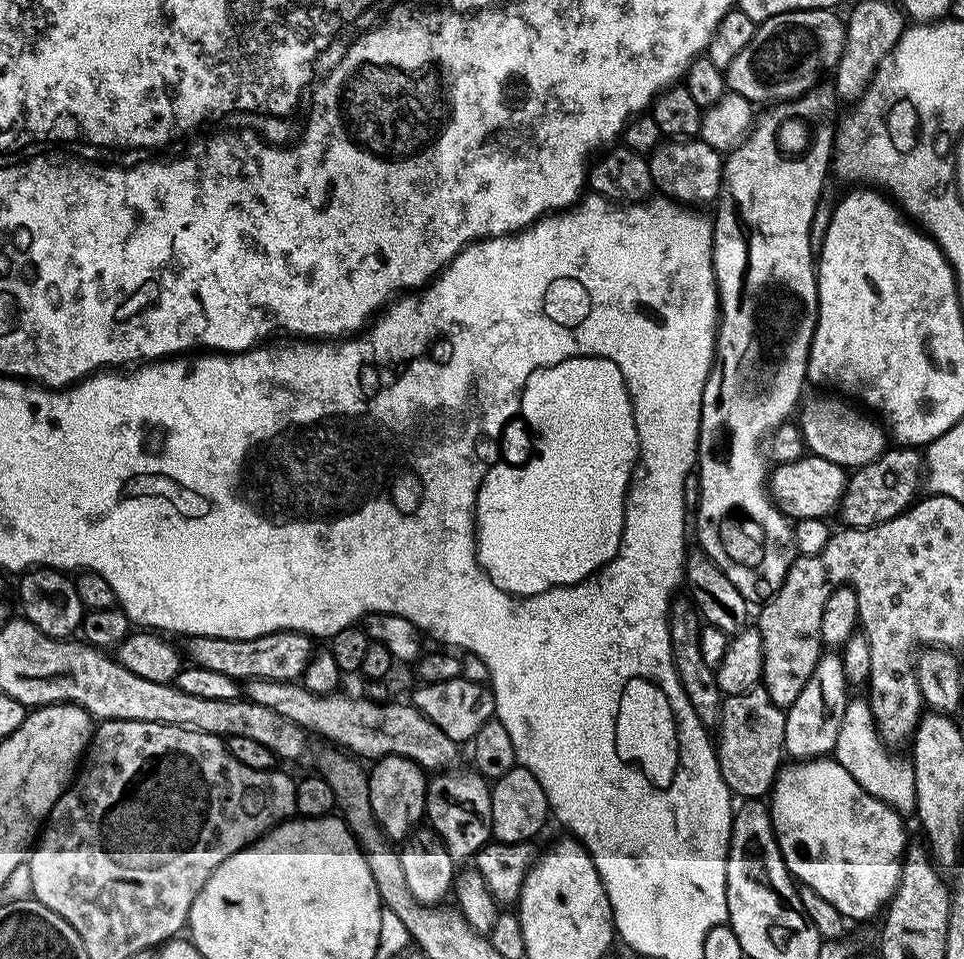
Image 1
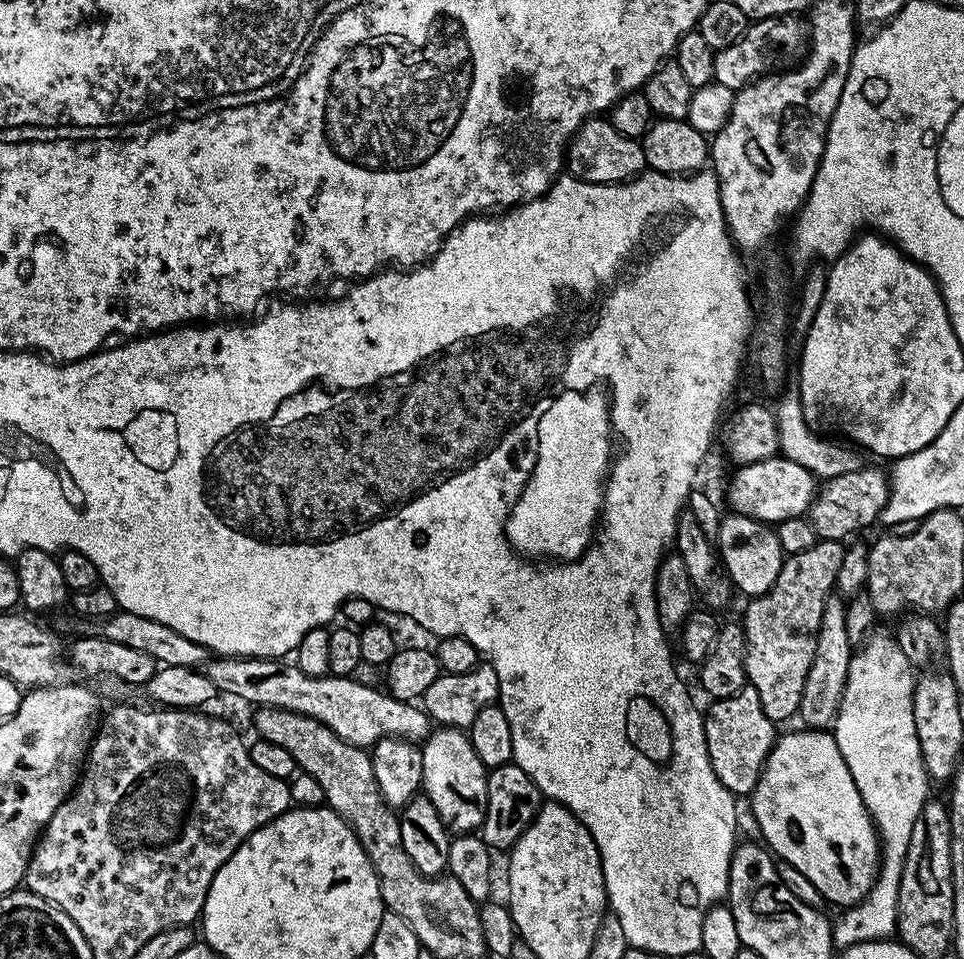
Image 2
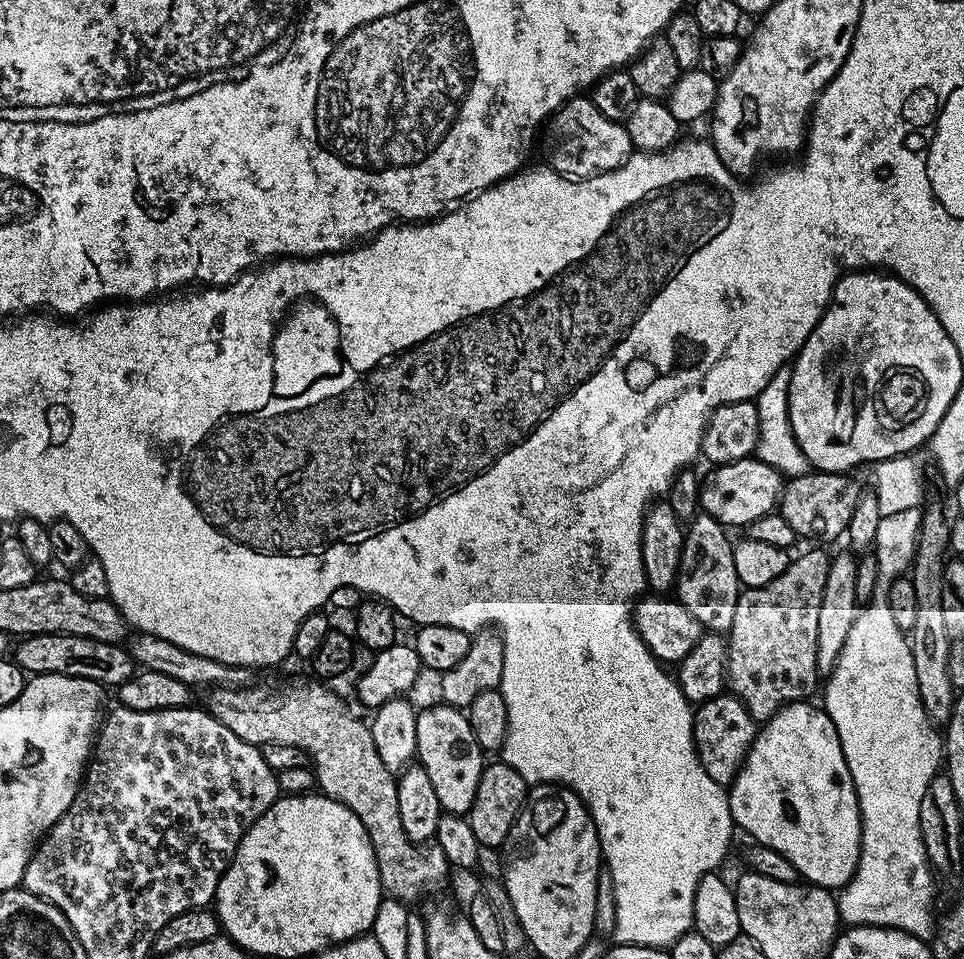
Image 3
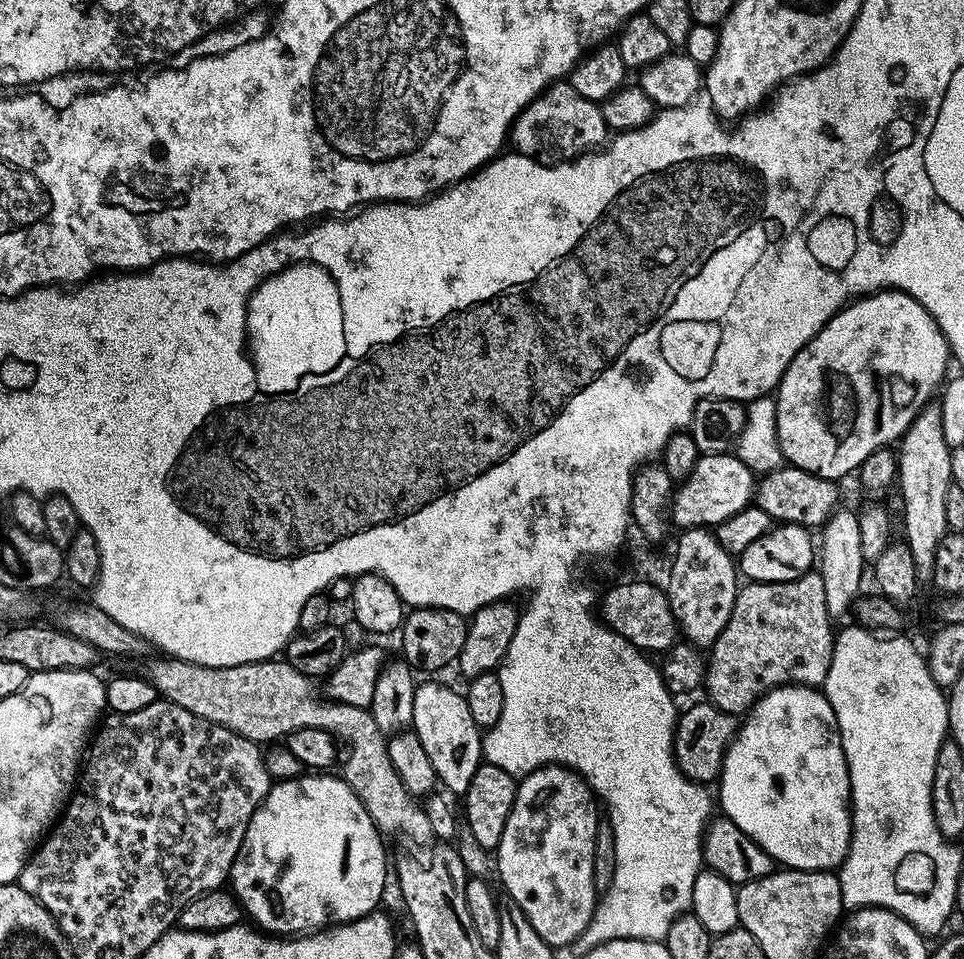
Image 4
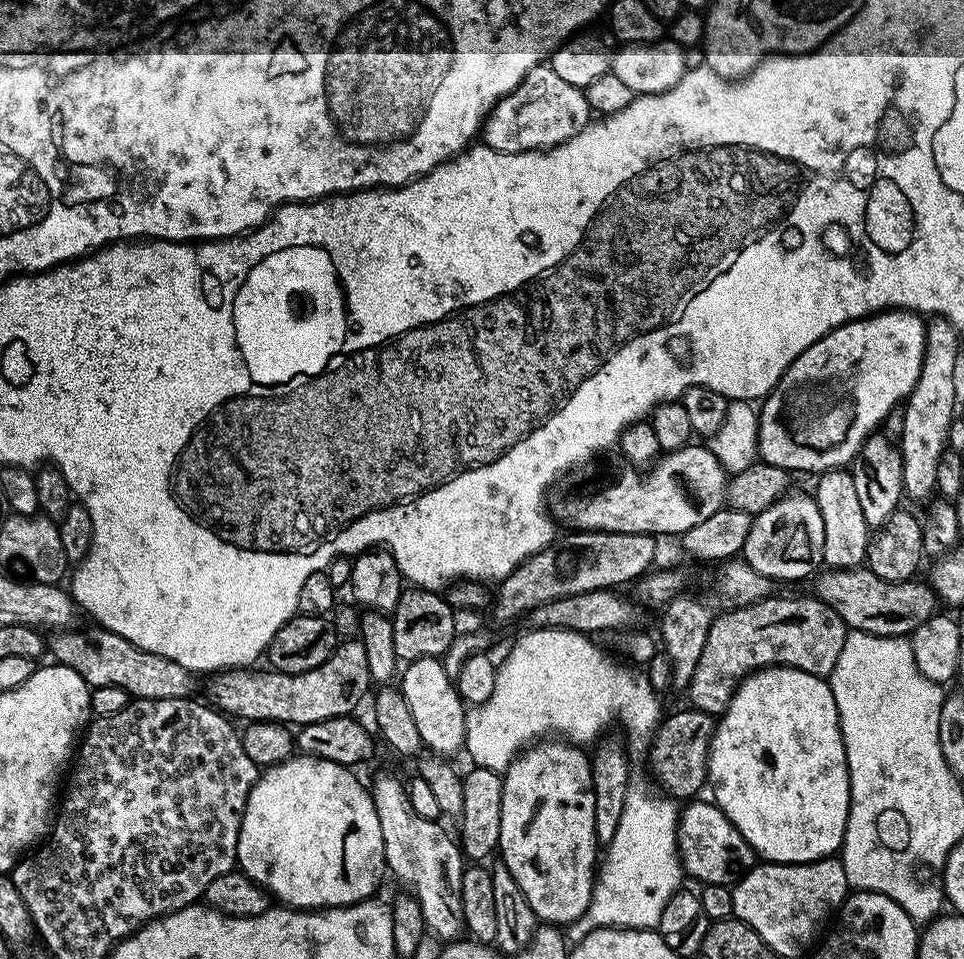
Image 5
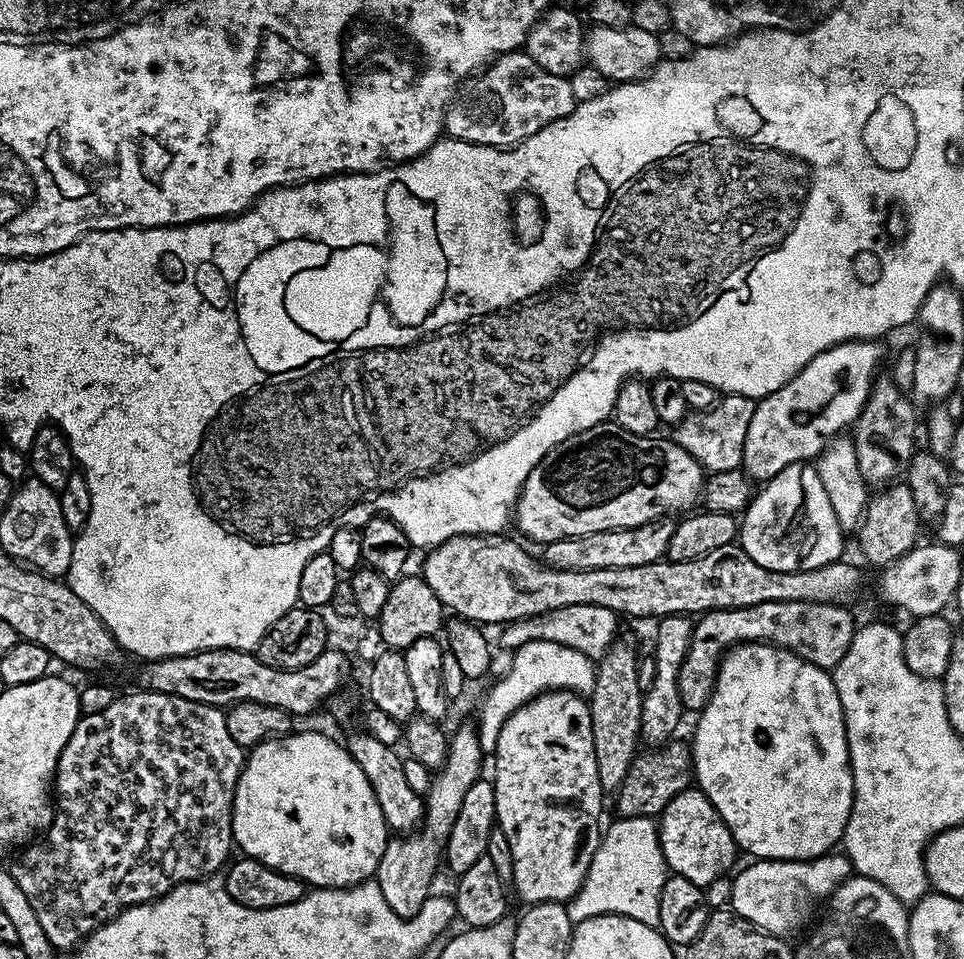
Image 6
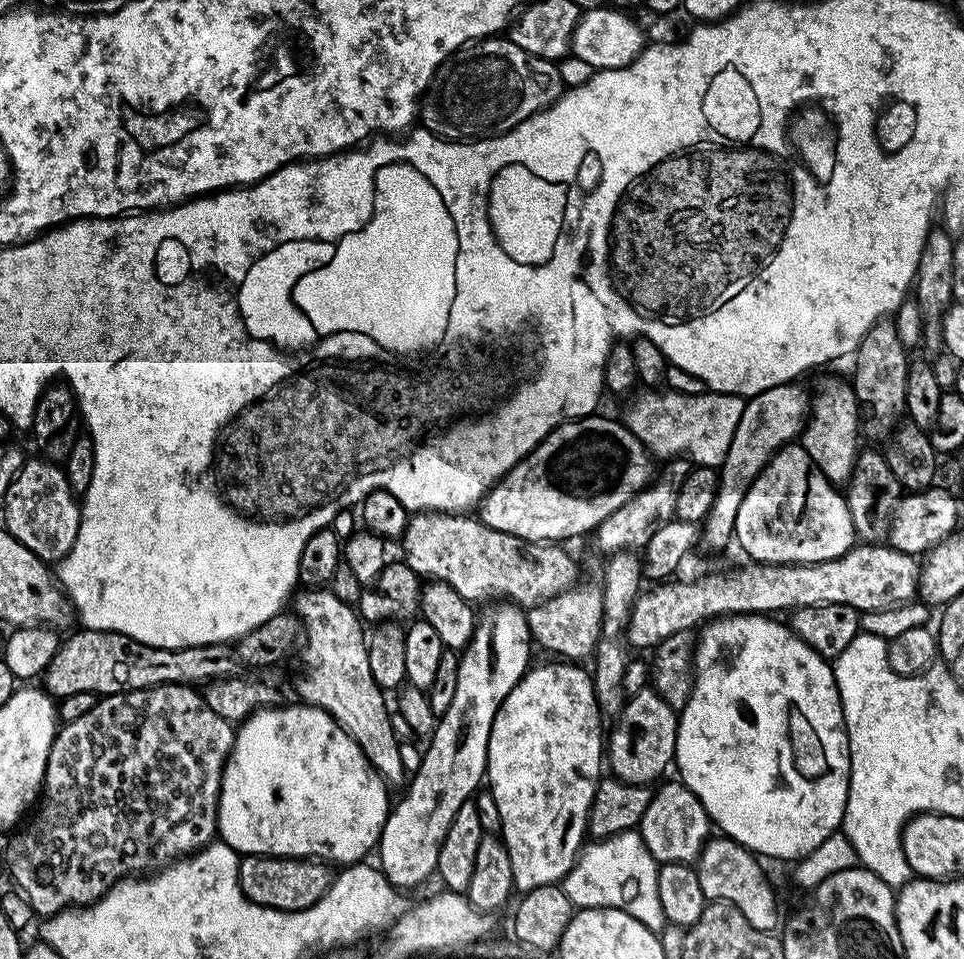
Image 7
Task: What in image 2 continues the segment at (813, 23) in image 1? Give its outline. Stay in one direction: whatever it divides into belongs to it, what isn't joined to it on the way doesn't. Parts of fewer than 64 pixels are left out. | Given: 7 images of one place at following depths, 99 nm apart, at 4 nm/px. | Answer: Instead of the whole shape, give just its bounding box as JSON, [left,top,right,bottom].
[714,14,810,90]

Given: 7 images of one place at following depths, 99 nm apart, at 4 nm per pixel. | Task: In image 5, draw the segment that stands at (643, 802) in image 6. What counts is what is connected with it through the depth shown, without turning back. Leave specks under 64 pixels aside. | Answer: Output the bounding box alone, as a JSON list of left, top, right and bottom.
[646,706,716,802]

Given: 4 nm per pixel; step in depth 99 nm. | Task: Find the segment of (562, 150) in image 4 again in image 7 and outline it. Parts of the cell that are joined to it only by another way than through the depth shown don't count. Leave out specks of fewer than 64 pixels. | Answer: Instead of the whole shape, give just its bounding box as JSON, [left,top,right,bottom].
[418,38,564,142]

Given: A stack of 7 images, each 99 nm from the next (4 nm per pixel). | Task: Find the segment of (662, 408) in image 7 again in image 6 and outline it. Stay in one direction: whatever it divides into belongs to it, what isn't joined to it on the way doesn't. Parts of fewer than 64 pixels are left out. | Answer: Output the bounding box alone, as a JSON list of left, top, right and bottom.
[675,395,756,473]

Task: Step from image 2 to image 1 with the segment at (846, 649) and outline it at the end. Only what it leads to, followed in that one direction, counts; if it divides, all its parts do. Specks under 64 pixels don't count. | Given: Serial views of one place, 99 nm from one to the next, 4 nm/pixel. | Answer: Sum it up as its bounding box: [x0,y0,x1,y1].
[784,651,850,762]

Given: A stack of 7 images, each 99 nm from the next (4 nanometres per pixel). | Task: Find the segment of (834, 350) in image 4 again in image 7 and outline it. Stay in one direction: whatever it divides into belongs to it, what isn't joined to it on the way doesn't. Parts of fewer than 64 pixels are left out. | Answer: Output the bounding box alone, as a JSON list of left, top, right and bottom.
[702,383,810,552]

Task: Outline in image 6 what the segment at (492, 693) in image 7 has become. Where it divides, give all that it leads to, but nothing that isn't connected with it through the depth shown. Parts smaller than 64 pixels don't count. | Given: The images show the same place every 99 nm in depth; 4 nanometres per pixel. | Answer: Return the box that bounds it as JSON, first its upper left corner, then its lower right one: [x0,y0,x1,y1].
[374,724,481,920]

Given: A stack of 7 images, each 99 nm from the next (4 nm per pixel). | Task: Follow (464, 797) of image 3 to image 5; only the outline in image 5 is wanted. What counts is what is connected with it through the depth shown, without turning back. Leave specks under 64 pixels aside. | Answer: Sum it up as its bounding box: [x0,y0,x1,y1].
[398,656,468,758]

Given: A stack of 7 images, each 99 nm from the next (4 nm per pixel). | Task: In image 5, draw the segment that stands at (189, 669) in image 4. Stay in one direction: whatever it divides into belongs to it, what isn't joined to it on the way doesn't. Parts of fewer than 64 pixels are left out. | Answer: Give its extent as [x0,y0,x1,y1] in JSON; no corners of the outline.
[50,626,193,700]

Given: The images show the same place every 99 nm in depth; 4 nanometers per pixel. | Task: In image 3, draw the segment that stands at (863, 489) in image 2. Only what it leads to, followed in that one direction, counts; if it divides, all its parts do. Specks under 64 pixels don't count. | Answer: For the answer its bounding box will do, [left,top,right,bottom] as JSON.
[778,470,861,542]

